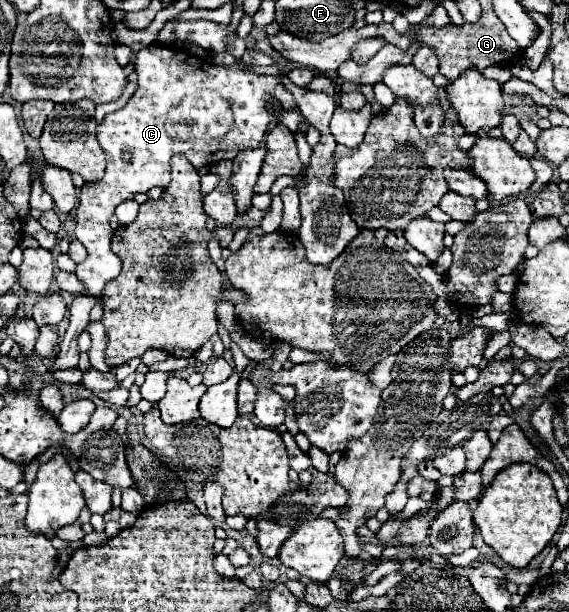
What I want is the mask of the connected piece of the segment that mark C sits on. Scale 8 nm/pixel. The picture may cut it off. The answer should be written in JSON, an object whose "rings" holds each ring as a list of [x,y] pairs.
{"rings":[[[150,45],[138,51],[136,73],[138,73],[140,89],[134,93],[134,97],[126,103],[124,109],[106,115],[96,129],[98,143],[106,153],[106,161],[108,161],[106,175],[102,181],[84,185],[80,189],[80,203],[76,209],[76,221],[78,221],[76,239],[86,247],[88,257],[76,265],[76,277],[84,285],[84,295],[100,299],[104,285],[116,279],[122,271],[122,261],[110,249],[110,239],[114,235],[114,229],[108,225],[108,217],[122,201],[132,199],[136,193],[146,193],[152,187],[166,187],[166,183],[170,183],[172,155],[182,153],[196,169],[202,169],[218,161],[228,161],[228,159],[232,161],[240,151],[260,147],[274,119],[274,115],[268,111],[266,101],[270,97],[290,95],[290,91],[282,85],[278,77],[256,75],[254,71],[246,73],[244,69],[248,69],[248,65],[242,59],[236,59],[234,65],[230,67],[210,65],[208,69],[204,61],[188,55],[186,51],[168,49],[162,45]]]}

